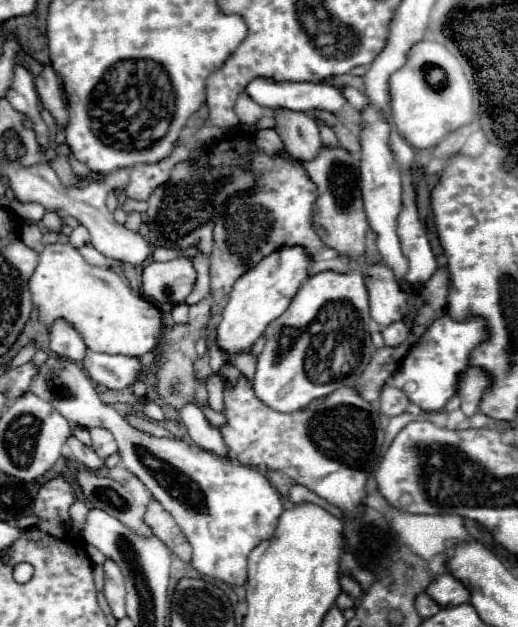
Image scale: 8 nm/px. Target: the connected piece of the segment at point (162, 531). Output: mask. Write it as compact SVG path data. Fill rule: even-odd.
M151 499L147 513L145 513L145 523L153 529L153 533L183 561L191 561L191 545L187 543L187 537L183 531L177 527L173 517L155 501Z

